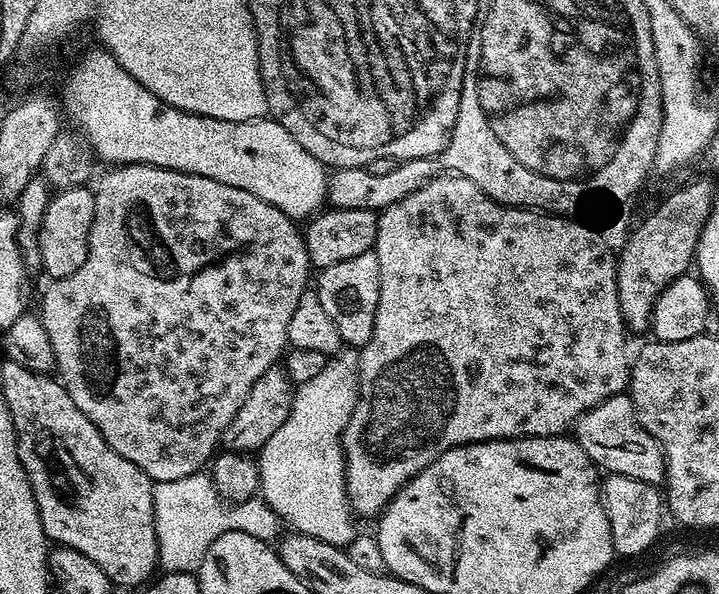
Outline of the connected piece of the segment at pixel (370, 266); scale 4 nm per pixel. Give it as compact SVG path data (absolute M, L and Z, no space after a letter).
M375 251L366 254L358 254L358 258L349 258L347 262L338 262L335 266L323 269L315 277L314 290L318 298L322 298L322 306L326 309L326 314L330 314L334 326L338 326L338 334L345 345L351 346L357 350L363 348L366 342L374 334L374 316L378 314L378 258Z

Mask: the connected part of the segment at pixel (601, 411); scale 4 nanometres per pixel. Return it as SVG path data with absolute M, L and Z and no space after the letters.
M631 395L611 396L598 406L594 406L586 414L582 414L574 425L574 439L585 454L592 459L592 463L596 465L597 469L603 470L605 473L613 476L625 476L626 478L638 478L638 482L657 486L665 483L664 455L656 439L638 422L638 414L632 405Z

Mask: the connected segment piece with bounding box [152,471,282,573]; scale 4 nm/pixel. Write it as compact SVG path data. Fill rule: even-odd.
M203 471L190 474L186 478L178 478L174 482L157 480L152 485L152 493L154 530L158 538L158 564L164 572L195 573L202 558L206 558L206 550L210 550L214 538L218 538L223 532L238 530L269 542L275 541L281 535L282 521L263 499L225 502L221 500L211 475Z

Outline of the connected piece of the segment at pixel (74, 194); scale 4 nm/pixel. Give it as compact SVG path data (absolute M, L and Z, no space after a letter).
M91 187L61 188L49 199L40 227L40 268L52 280L61 280L86 262L90 226L94 222L95 191Z

